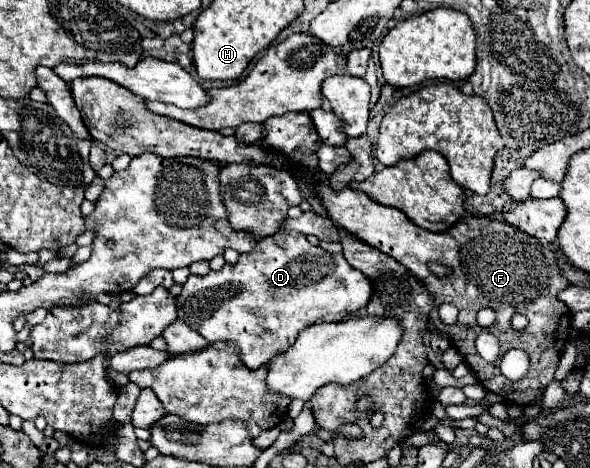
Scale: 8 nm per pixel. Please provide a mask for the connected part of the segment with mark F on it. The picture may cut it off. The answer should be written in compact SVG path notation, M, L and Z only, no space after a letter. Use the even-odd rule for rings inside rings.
M324 172L316 176L314 192L338 228L350 232L364 244L396 258L396 262L404 264L424 282L426 290L434 294L434 306L430 310L432 322L438 318L438 306L442 302L450 302L458 308L458 322L454 326L446 326L440 320L436 320L436 326L452 336L452 344L488 392L502 396L506 404L526 406L534 402L554 380L554 370L560 362L560 350L568 340L566 330L570 330L570 312L556 298L556 292L564 290L568 284L562 274L558 274L556 254L548 244L540 244L536 238L530 238L506 222L484 216L466 216L448 232L434 234L414 226L398 208L378 204L364 192L354 192L352 188L334 192ZM430 260L452 268L452 274L446 278L436 278L426 266ZM482 308L492 308L496 312L496 324L492 328L480 328L476 324L476 310ZM514 314L524 314L528 318L524 330L514 330L510 326ZM466 326L470 326L470 330L466 330ZM480 330L486 330L498 338L500 356L504 356L510 348L520 348L530 356L530 370L522 380L512 382L504 378L500 374L500 360L482 360L474 348L474 340Z

